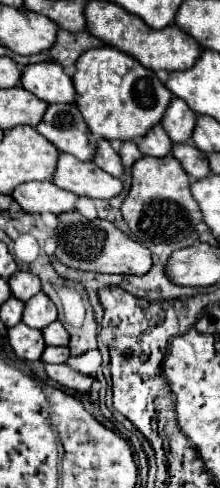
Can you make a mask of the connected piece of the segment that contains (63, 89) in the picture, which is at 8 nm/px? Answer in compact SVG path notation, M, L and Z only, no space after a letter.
M39 62L23 70L21 86L49 104L75 102L75 86L57 62Z

